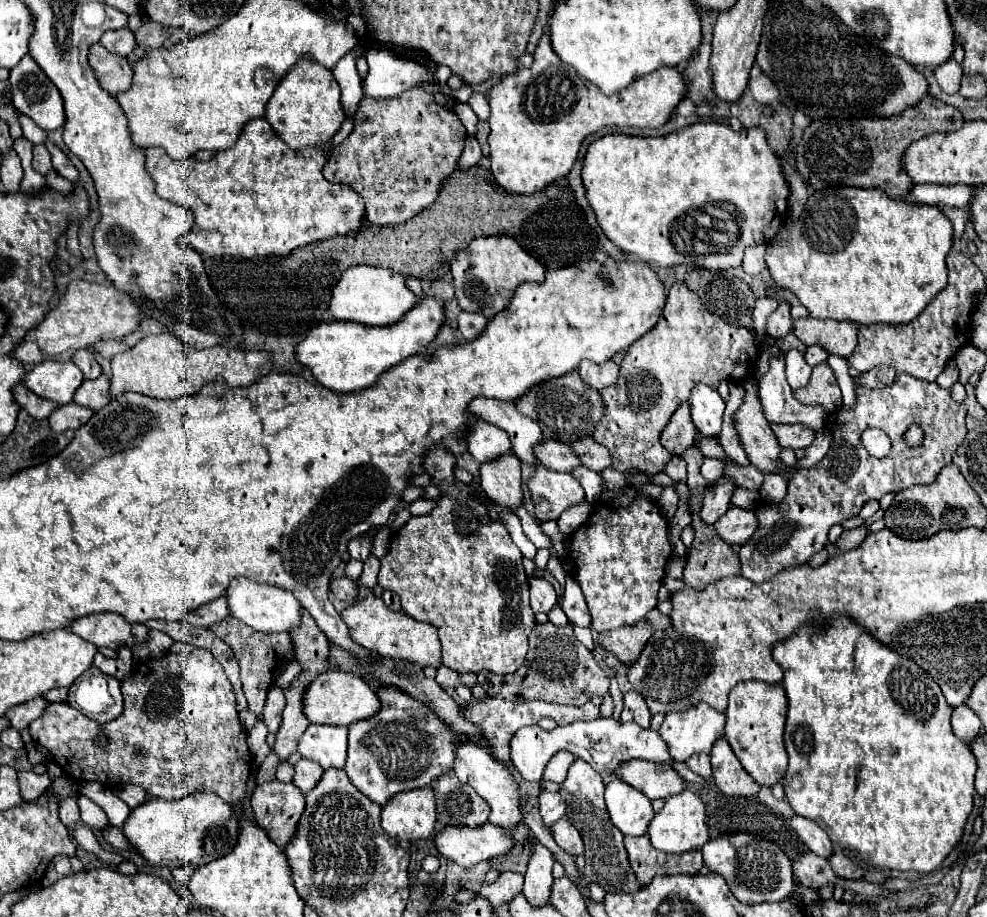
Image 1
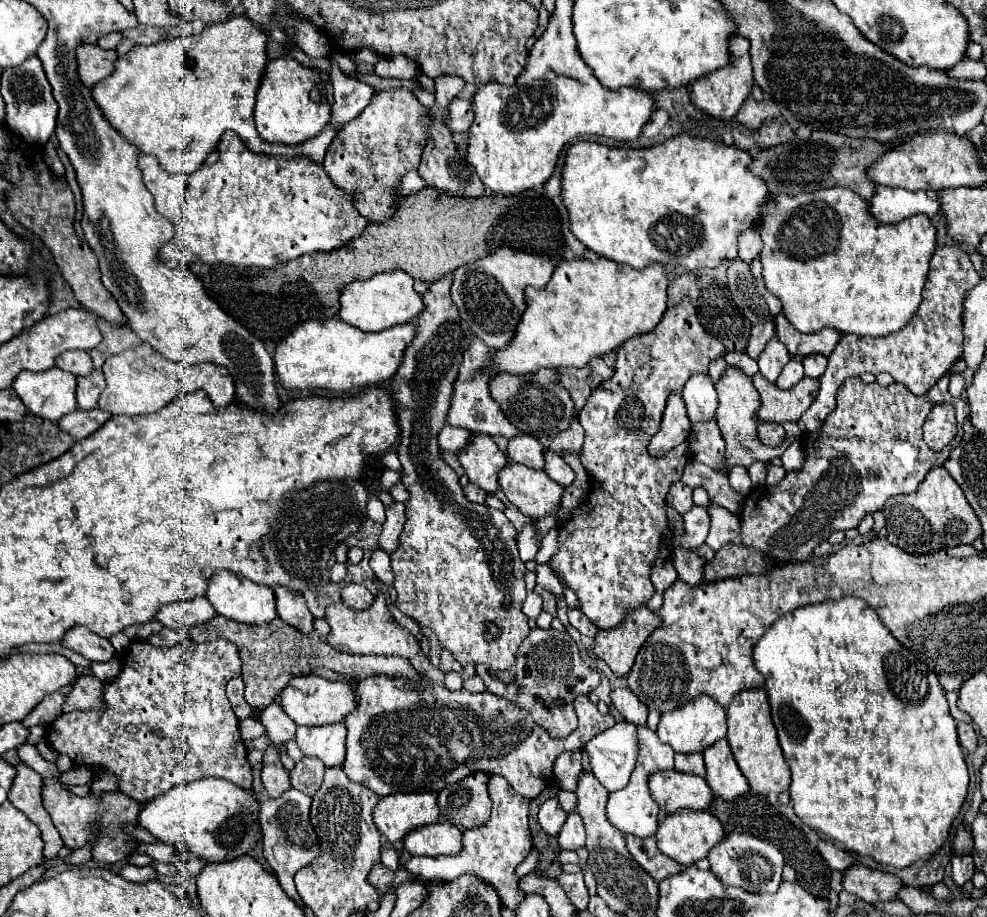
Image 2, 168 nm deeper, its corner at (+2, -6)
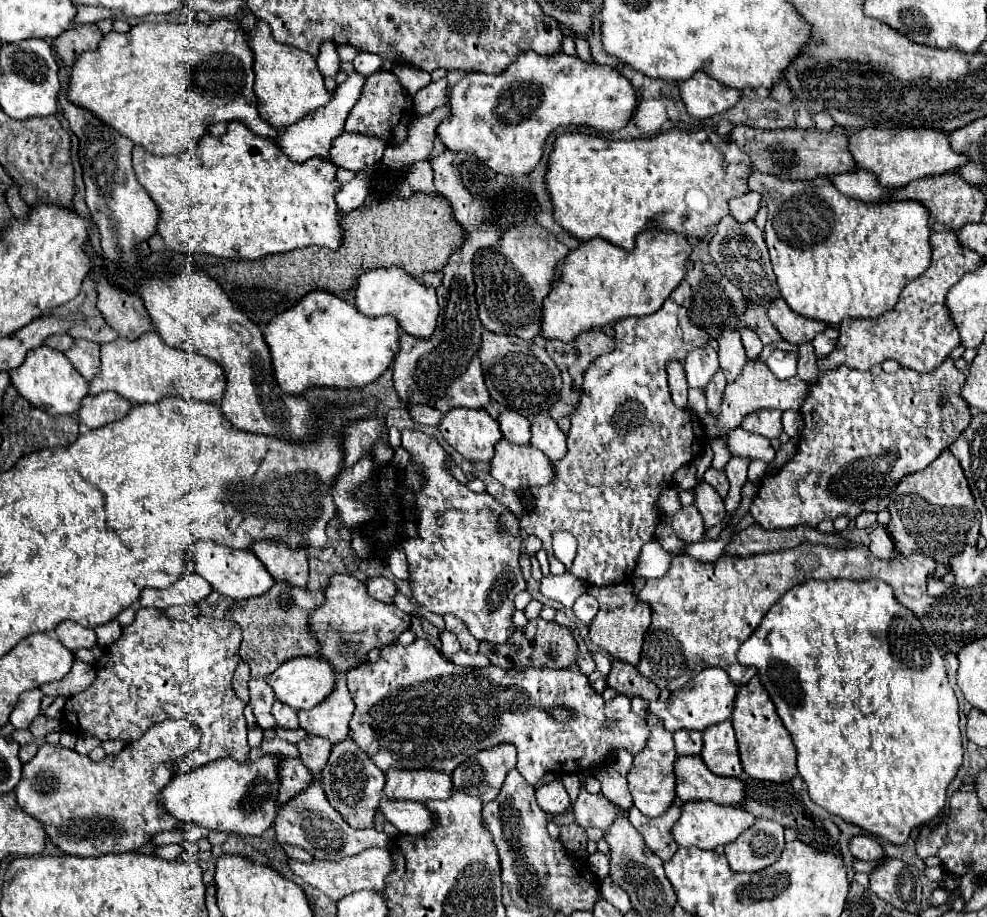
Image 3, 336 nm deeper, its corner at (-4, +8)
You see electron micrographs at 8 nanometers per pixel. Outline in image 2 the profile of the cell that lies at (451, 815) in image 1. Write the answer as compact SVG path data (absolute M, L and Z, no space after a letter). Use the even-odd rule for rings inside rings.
M475 772L465 780L449 784L437 794L441 816L457 828L483 826L491 816L491 798L485 772Z

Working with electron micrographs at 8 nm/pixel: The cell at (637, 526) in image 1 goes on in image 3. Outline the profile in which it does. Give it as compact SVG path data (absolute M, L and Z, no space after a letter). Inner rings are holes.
M671 298L651 316L625 318L615 324L615 350L599 356L583 378L583 394L575 414L571 416L571 430L567 434L567 456L555 464L557 476L545 488L535 488L535 510L521 518L521 530L541 538L549 554L551 572L563 574L567 568L555 558L551 538L557 530L567 530L577 538L577 556L569 568L573 576L593 586L613 586L629 580L637 568L641 548L655 540L655 530L661 522L657 500L665 488L671 486L673 474L697 458L705 444L703 424L697 416L687 416L673 406L667 386L667 364L671 360L683 362L685 354L709 344L709 334L695 326L687 308L671 302Z

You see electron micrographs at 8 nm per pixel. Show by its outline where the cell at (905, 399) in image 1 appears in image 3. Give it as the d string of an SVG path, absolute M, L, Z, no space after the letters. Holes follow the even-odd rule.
M947 358L943 362L943 366L939 370L935 370L935 374L915 374L913 370L907 370L907 368L899 368L895 374L885 374L881 372L879 376L873 376L871 372L859 372L859 370L853 370L853 368L847 368L847 366L841 366L839 370L833 370L833 372L819 372L819 378L817 378L817 384L813 384L809 388L809 396L807 396L807 402L803 402L803 408L801 408L801 416L803 416L803 430L801 430L801 438L799 438L799 446L797 446L797 454L775 474L771 476L763 476L761 480L761 486L759 486L759 492L755 496L755 500L751 502L751 516L755 518L757 524L761 524L765 530L777 530L777 528L795 528L795 526L811 526L815 528L821 520L829 518L829 520L835 520L837 516L847 516L847 518L857 518L861 512L881 512L887 508L889 504L889 496L893 492L893 488L899 484L899 480L903 480L907 474L913 474L913 472L919 472L923 468L927 468L943 450L947 450L957 438L959 434L969 426L969 420L971 420L971 414L969 414L969 406L967 402L963 400L961 396L961 388L965 384L965 376L963 372L959 372L955 366L953 366L953 358ZM941 398L947 398L947 404L943 408L939 408L939 400Z

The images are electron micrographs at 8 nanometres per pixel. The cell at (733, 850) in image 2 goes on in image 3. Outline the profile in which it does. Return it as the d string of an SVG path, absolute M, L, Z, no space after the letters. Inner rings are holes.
M757 820L737 840L725 846L725 856L735 872L759 872L781 858L785 848L783 826L773 820Z

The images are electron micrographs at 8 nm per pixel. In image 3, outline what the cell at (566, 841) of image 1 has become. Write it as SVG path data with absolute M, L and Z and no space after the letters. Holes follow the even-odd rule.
M585 788L581 790L579 798L571 804L575 822L581 828L601 828L605 830L611 824L611 818L615 818L615 808L605 796L601 794L589 794Z

